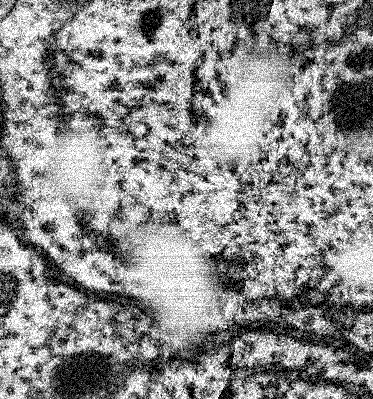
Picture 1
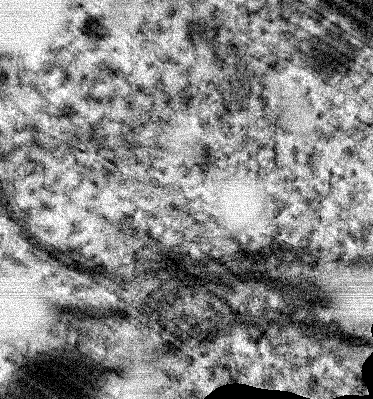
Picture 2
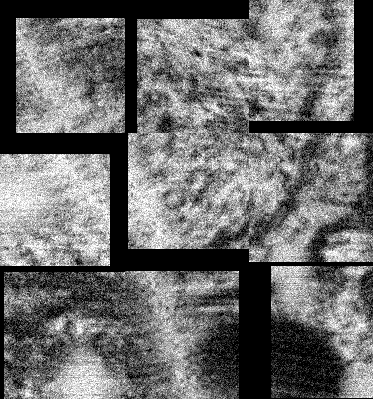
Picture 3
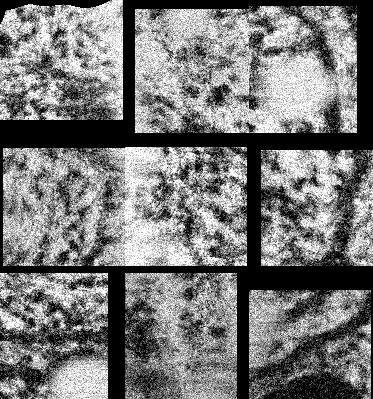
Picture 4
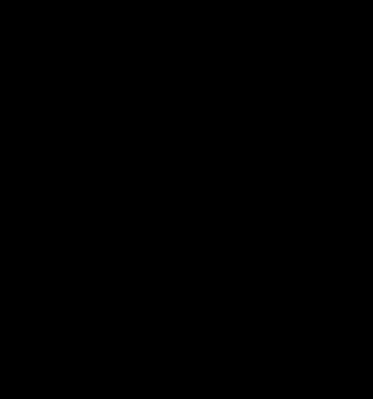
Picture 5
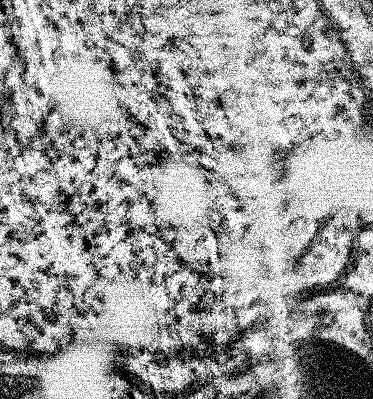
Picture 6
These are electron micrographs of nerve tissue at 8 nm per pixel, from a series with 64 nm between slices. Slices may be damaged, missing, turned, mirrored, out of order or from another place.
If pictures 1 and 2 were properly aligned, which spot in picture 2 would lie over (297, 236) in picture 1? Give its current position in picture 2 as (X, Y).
(286, 195)

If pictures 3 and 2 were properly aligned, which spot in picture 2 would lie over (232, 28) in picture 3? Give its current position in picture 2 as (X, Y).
(104, 26)

